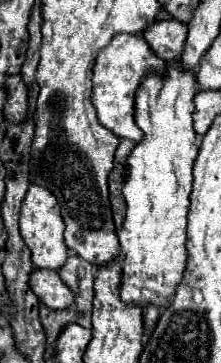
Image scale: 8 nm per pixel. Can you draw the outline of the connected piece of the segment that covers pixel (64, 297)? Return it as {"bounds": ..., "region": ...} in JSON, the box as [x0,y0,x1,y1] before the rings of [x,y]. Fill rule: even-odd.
{"bounds":[29,270,75,310],"region":[[[53,270],[31,272],[29,284],[31,284],[31,290],[39,296],[39,300],[51,310],[69,308],[75,304],[75,292]]]}

